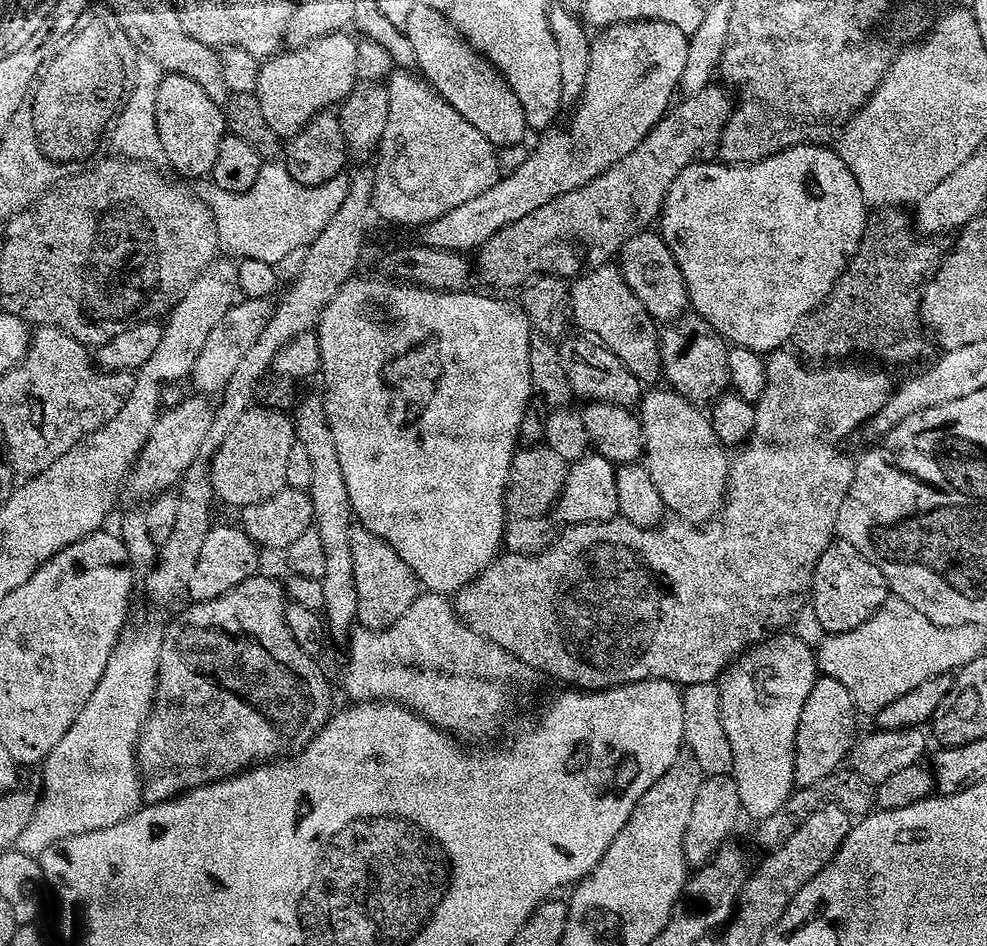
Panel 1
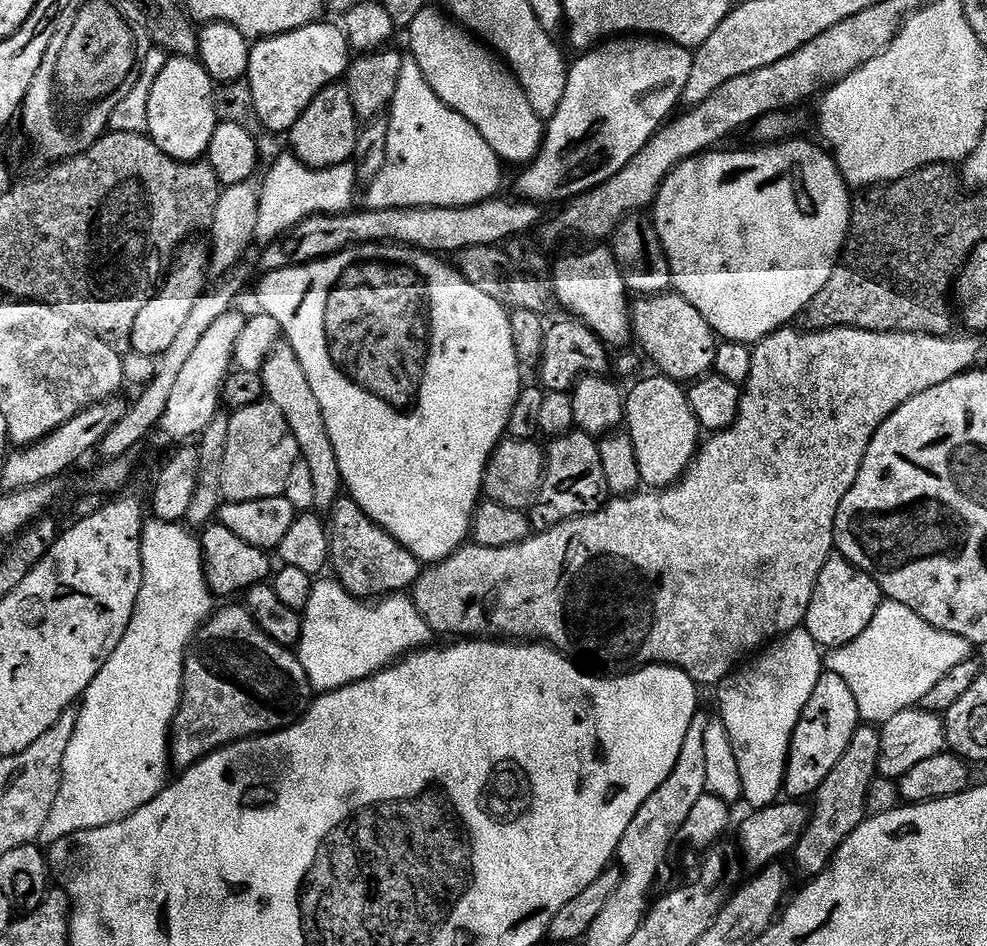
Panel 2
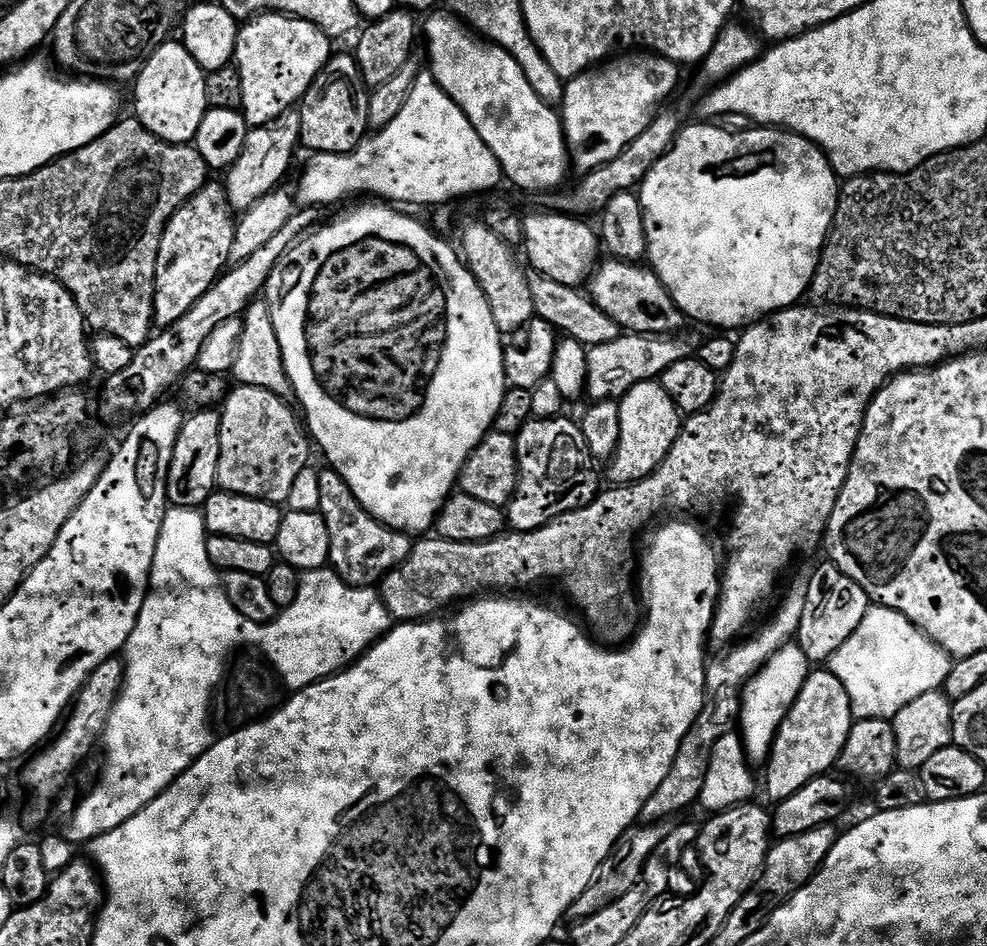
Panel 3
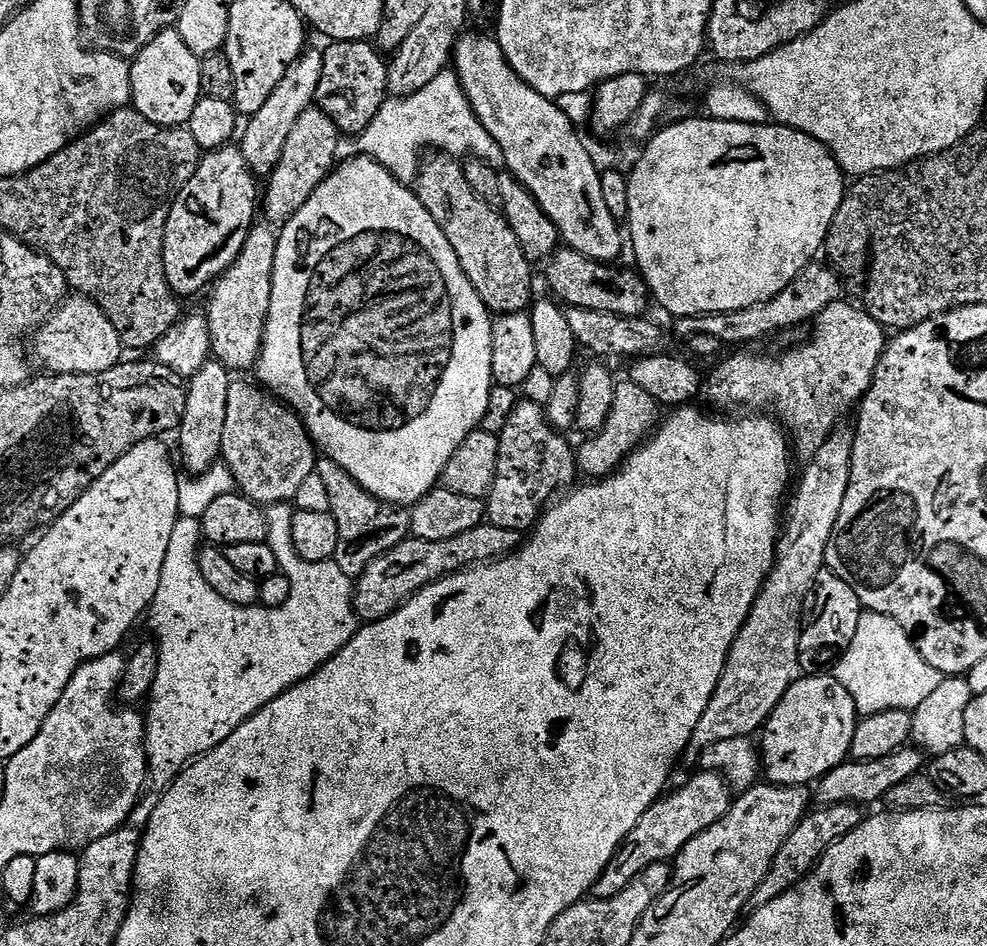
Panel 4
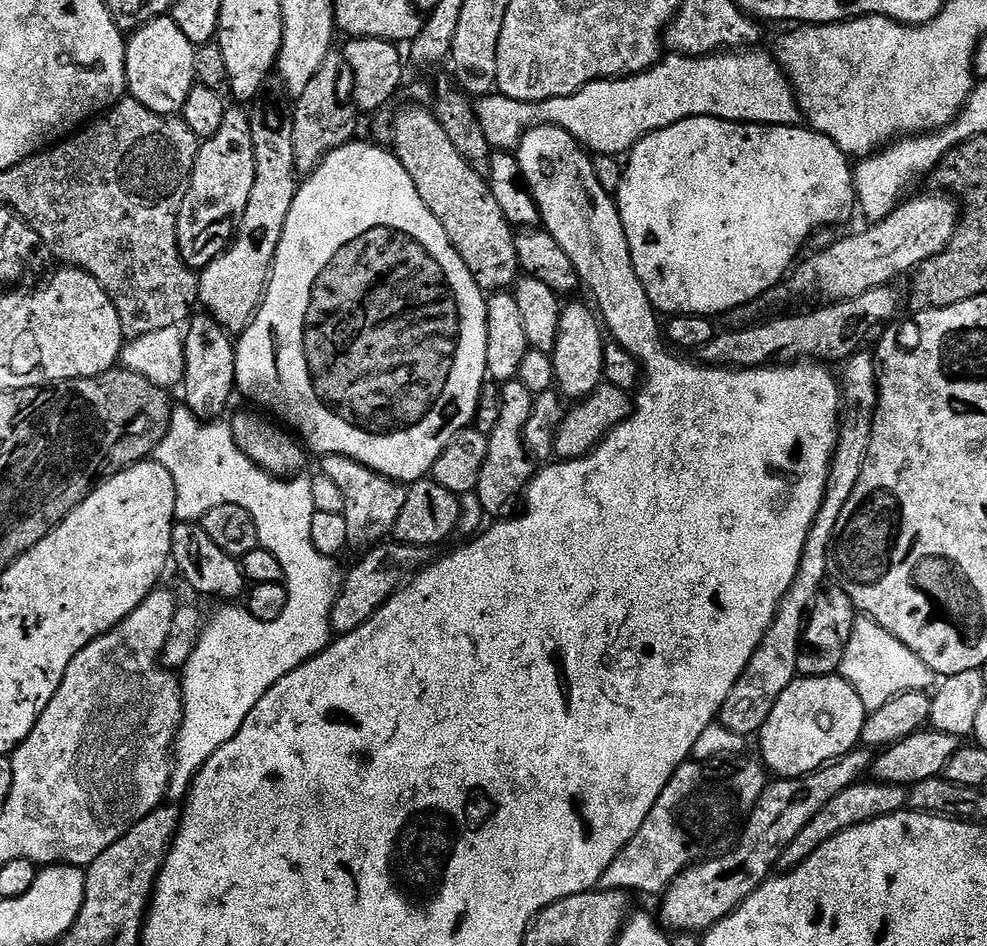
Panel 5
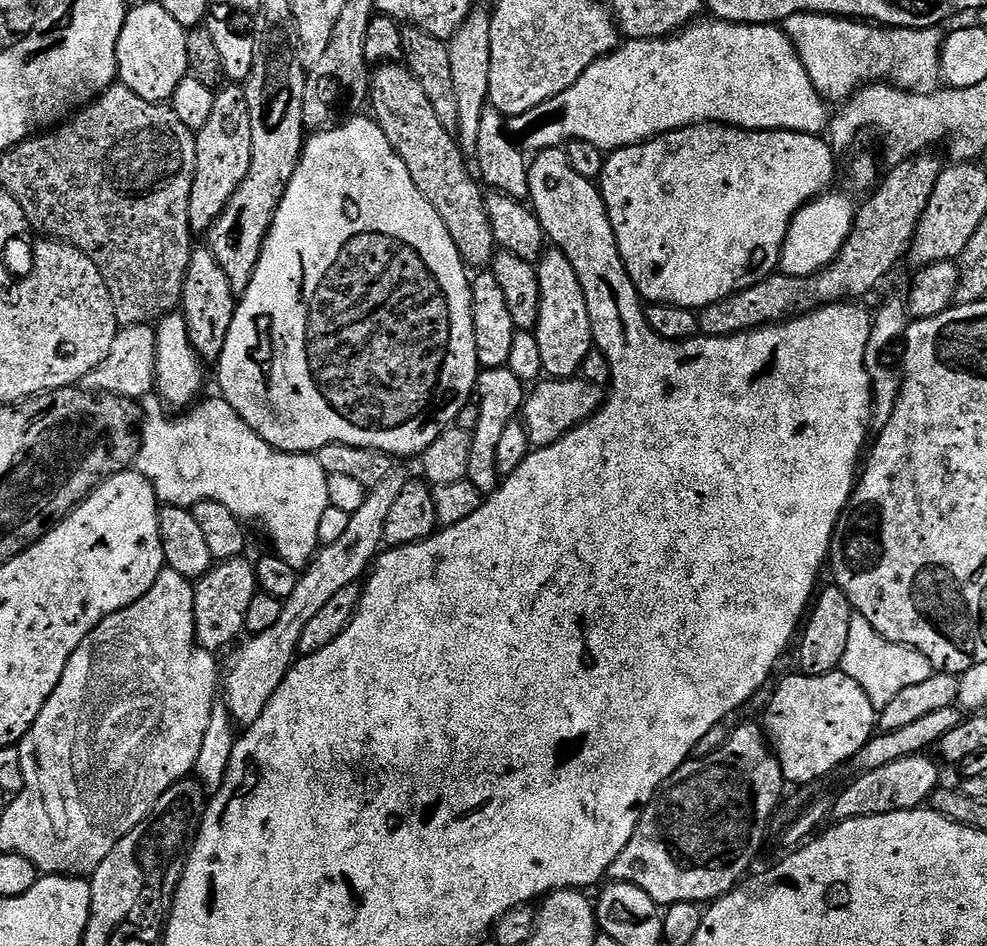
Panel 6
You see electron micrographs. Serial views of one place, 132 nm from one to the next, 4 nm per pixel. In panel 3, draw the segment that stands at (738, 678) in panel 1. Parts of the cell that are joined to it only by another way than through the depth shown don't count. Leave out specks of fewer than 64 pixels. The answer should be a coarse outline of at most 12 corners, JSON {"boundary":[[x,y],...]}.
{"boundary":[[790,642],[744,686],[738,731],[749,761],[767,761],[808,681]]}

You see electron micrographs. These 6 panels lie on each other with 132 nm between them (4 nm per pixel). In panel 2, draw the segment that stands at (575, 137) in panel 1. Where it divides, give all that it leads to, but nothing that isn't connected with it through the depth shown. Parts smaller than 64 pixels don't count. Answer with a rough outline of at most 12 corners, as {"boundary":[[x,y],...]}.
{"boundary":[[612,38],[569,67],[516,180],[568,202],[619,174],[684,99],[692,52]]}

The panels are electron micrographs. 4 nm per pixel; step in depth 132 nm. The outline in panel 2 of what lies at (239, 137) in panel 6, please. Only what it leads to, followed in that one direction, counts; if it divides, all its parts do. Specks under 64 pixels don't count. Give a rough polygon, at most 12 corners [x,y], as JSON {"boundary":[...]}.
{"boundary":[[176,249],[160,293],[149,295],[131,351],[161,356],[210,280],[210,252]]}

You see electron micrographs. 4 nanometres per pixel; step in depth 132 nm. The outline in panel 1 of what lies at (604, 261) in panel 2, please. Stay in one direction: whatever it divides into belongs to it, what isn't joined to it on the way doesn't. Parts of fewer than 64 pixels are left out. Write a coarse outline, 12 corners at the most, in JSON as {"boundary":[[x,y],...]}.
{"boundary":[[619,267],[571,285],[571,319],[641,384],[664,380],[661,325]]}

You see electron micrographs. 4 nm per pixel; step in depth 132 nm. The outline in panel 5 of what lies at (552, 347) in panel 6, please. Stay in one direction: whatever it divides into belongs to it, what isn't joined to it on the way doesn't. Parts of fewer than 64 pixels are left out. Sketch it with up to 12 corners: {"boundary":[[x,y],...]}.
{"boundary":[[589,305],[561,307],[550,354],[572,402],[605,383],[606,336]]}

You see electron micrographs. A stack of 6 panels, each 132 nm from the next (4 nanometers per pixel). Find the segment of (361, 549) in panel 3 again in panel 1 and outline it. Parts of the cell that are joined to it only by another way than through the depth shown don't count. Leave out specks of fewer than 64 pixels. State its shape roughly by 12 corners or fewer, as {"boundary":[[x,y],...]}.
{"boundary":[[353,527],[359,623],[381,632],[422,595],[402,554]]}

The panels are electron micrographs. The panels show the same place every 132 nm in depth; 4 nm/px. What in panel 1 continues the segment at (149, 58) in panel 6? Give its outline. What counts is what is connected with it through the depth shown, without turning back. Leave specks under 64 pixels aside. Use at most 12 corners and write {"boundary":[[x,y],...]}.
{"boundary":[[190,78],[158,92],[164,160],[180,176],[211,177],[226,112]]}

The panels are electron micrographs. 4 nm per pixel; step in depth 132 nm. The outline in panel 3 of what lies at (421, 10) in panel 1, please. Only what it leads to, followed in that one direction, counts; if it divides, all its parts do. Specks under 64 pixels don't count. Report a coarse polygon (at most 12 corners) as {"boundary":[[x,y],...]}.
{"boundary":[[459,16],[422,24],[436,84],[509,181],[570,172],[561,113]]}

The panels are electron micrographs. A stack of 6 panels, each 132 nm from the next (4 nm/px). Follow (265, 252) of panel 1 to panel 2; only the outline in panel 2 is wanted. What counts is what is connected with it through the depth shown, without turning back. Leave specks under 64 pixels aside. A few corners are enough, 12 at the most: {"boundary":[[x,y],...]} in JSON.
{"boundary":[[280,156],[259,185],[256,240],[351,209],[349,163]]}

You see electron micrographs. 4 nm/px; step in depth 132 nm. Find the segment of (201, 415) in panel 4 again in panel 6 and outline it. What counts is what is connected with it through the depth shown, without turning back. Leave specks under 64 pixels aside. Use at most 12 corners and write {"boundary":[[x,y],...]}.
{"boundary":[[193,247],[180,302],[194,350],[215,365],[238,293],[211,247]]}

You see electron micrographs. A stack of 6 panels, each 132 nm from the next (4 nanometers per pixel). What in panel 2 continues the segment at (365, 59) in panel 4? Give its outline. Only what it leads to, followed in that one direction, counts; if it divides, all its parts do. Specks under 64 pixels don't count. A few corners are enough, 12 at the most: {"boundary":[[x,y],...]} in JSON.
{"boundary":[[347,83],[327,84],[286,140],[307,168],[347,164],[362,129]]}

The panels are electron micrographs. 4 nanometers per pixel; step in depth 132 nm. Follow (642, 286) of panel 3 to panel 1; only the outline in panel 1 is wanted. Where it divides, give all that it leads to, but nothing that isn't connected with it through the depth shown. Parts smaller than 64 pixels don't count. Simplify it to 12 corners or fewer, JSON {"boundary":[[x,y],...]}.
{"boundary":[[689,314],[660,334],[664,380],[704,410],[732,379],[729,345]]}

